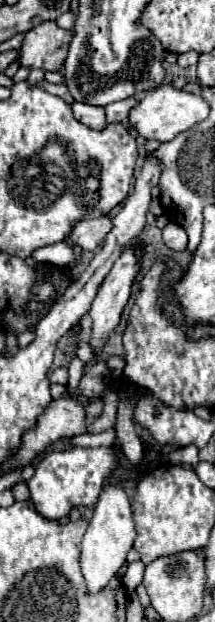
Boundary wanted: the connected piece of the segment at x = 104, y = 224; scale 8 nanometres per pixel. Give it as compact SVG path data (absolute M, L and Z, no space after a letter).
M98 216L92 220L80 222L70 234L70 240L78 242L84 250L96 250L104 242L110 230L112 230L112 220L108 216Z

